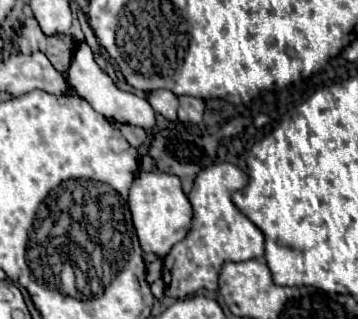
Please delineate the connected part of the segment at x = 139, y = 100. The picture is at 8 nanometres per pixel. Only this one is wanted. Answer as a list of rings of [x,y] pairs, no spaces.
[[[80,43],[76,53],[74,53],[74,59],[72,59],[72,65],[68,69],[68,85],[72,87],[74,93],[78,93],[82,99],[86,99],[92,109],[100,115],[104,115],[106,119],[110,121],[118,121],[118,123],[128,123],[128,125],[138,125],[138,127],[154,127],[156,125],[156,117],[154,117],[154,109],[150,107],[150,103],[144,99],[144,97],[138,97],[134,93],[128,93],[128,91],[122,91],[108,73],[104,73],[98,63],[94,61],[94,53],[92,49],[86,45],[86,43]]]

